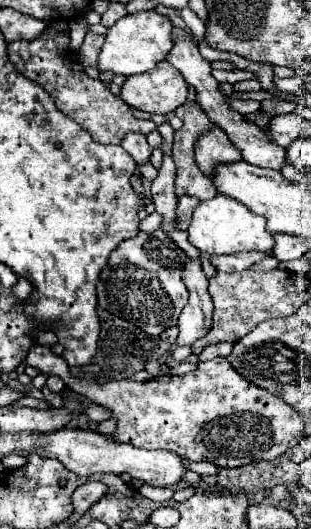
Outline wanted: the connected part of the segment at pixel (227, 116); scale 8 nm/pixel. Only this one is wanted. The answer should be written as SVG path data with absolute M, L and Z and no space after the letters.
M174 28L174 48L172 48L170 56L168 56L168 62L184 76L184 80L190 86L196 88L196 92L198 92L196 102L208 114L208 118L228 134L228 138L234 144L234 148L240 150L242 160L246 160L252 166L270 168L270 170L278 170L278 172L282 170L282 166L286 164L286 150L282 146L278 146L278 144L272 144L266 138L266 132L260 126L248 122L242 114L238 114L236 110L230 108L228 96L220 94L220 82L216 78L212 78L212 66L210 66L210 62L200 56L200 52L194 46L192 38L182 38L182 30L180 28Z

